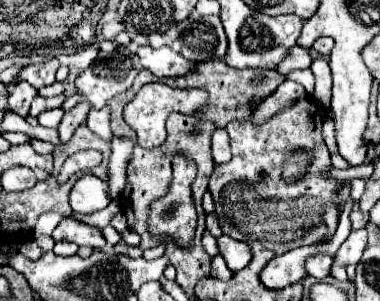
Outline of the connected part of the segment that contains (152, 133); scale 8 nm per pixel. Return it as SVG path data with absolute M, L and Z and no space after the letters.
M155 82L145 84L137 96L125 106L125 122L137 132L137 142L143 148L157 148L165 142L165 120L171 112L181 114L197 114L207 106L207 92L205 90L189 90L189 88L171 88L167 84Z

